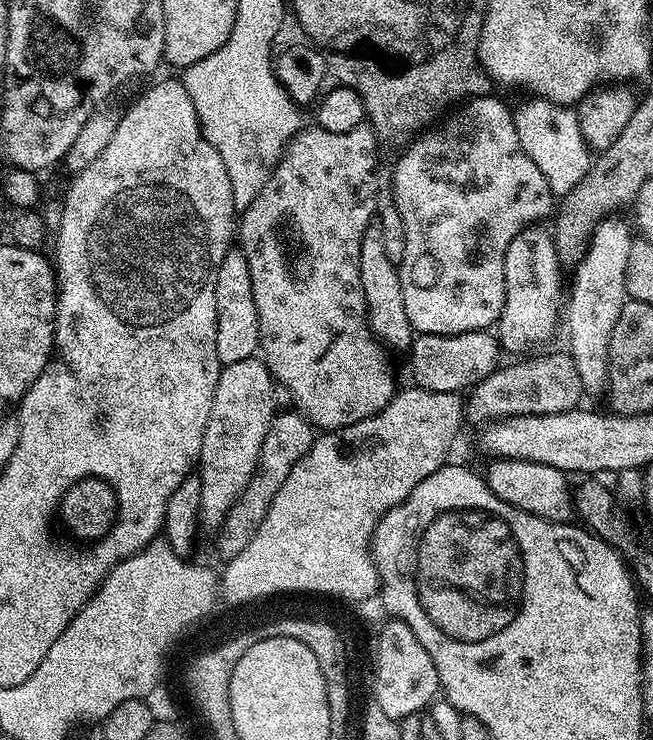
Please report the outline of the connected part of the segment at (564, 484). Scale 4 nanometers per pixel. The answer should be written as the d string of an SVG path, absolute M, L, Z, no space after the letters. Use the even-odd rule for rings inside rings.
M493 459L486 471L486 479L490 490L502 498L502 502L510 502L523 512L534 514L543 520L553 520L556 524L566 524L574 516L573 489L569 486L569 477L554 466L546 466L538 462L525 460Z

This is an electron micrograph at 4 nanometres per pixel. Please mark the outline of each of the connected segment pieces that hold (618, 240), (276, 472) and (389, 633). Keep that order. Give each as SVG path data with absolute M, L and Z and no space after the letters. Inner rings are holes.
M616 214L609 215L607 218L601 220L600 223L597 224L596 229L593 230L592 236L588 239L588 249L584 252L584 256L581 258L579 264L575 265L574 272L576 272L576 274L573 276L572 280L570 278L570 291L566 296L566 311L562 316L563 323L568 323L568 345L566 346L569 356L578 369L579 380L582 382L584 392L587 395L590 394L592 396L598 393L601 395L607 387L610 335L613 333L614 326L618 323L618 314L622 314L622 306L624 305L625 299L628 295L628 291L626 290L626 261L630 258L630 246L634 239L634 228L627 219L624 221L619 220L620 218L621 217Z
M280 410L273 415L270 422L270 430L266 430L266 438L262 442L262 450L258 458L258 466L250 478L244 493L234 502L234 506L226 514L224 523L218 529L220 535L220 556L221 561L233 560L254 538L262 518L270 510L270 502L274 502L274 494L282 490L282 482L286 482L286 477L290 470L301 458L310 450L314 439L314 425L308 421L303 412L299 410Z
M385 619L378 634L373 674L373 693L382 714L397 722L405 720L410 714L425 711L439 692L438 670L434 670L434 658L426 654L426 646L418 642L414 630L410 630L406 622Z

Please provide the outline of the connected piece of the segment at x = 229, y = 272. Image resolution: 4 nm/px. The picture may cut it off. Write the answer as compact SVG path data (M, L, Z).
M239 246L229 247L228 253L222 258L222 266L218 266L218 282L214 282L212 302L216 310L216 349L221 365L242 362L246 358L256 356L260 346L258 310L254 307L254 286L250 286L250 265Z

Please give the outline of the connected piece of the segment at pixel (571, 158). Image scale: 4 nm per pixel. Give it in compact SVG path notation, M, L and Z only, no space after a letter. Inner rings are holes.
M537 99L536 104L528 104L524 113L516 116L516 129L518 130L518 142L522 142L522 150L542 170L542 178L550 186L553 197L563 198L586 178L586 174L594 163L594 153L589 148L582 126L578 126L575 107L566 104L551 104L548 100Z

